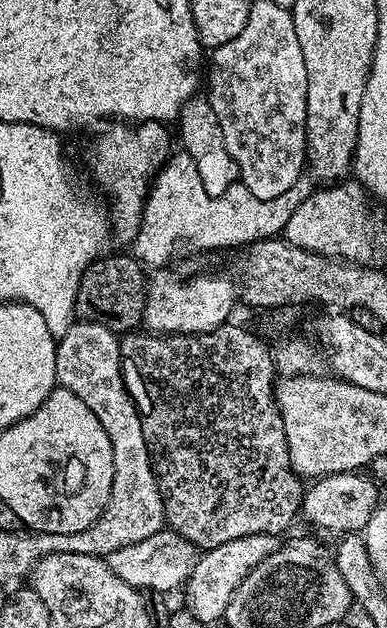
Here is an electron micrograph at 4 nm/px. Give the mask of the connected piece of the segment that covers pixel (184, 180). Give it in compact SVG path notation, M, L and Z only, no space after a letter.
M185 150L176 151L176 155L174 152L162 170L156 174L153 186L147 192L147 206L143 208L143 224L139 226L139 232L135 234L133 240L134 254L151 269L166 268L170 264L167 262L174 257L175 250L178 249L182 239L187 243L196 243L199 247L211 249L237 247L241 243L254 245L260 239L274 239L283 232L289 217L293 217L293 213L297 213L301 201L305 201L317 189L316 180L310 174L304 173L299 175L297 181L293 181L293 185L289 185L289 189L285 189L285 193L281 193L281 197L276 199L253 197L253 193L249 193L249 189L244 187L242 182L225 189L225 193L221 193L221 197L209 197L209 193L205 193L205 185L201 183L201 173L197 173L197 165L193 161L193 157L189 157L189 153Z

